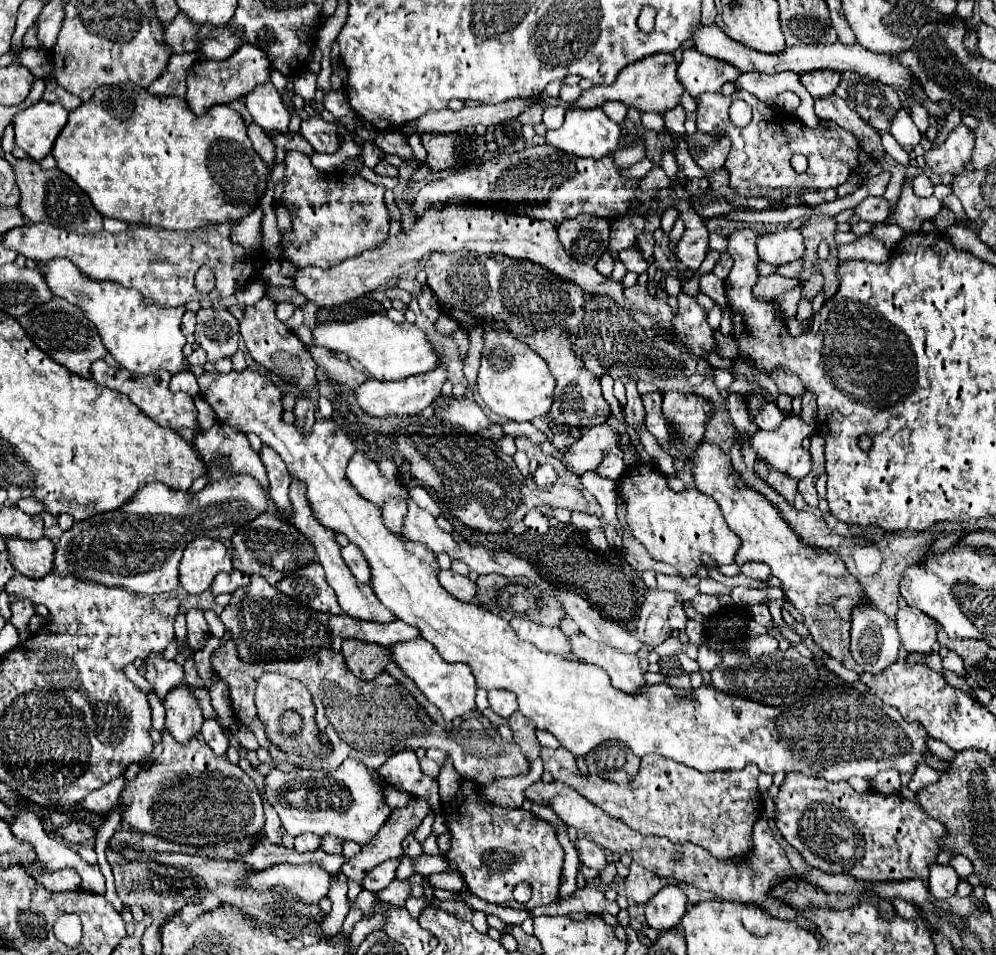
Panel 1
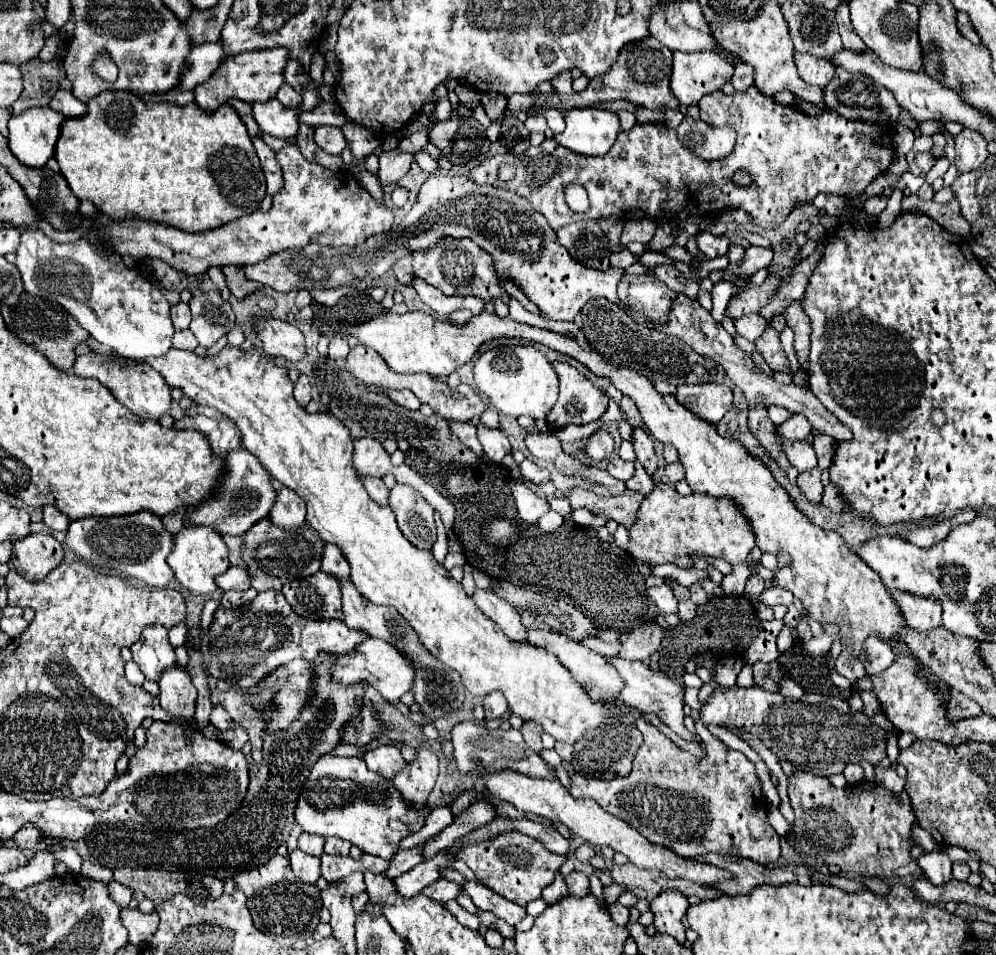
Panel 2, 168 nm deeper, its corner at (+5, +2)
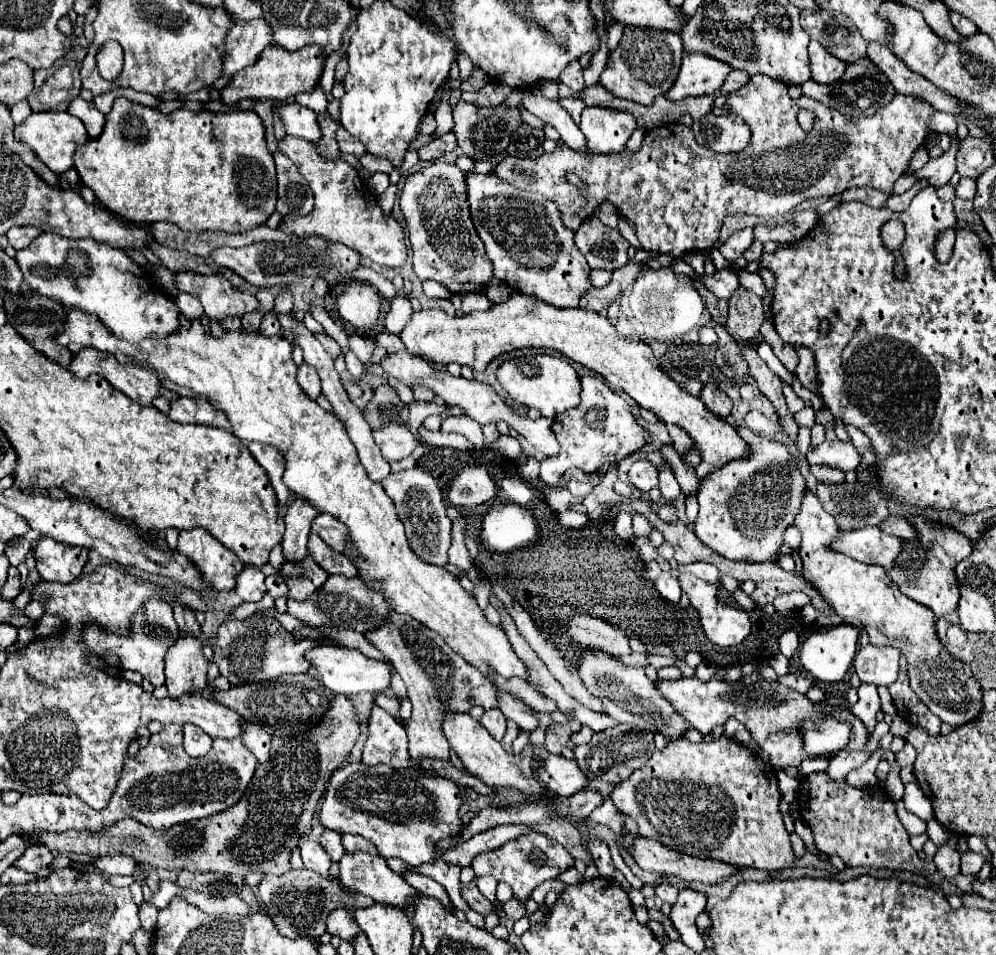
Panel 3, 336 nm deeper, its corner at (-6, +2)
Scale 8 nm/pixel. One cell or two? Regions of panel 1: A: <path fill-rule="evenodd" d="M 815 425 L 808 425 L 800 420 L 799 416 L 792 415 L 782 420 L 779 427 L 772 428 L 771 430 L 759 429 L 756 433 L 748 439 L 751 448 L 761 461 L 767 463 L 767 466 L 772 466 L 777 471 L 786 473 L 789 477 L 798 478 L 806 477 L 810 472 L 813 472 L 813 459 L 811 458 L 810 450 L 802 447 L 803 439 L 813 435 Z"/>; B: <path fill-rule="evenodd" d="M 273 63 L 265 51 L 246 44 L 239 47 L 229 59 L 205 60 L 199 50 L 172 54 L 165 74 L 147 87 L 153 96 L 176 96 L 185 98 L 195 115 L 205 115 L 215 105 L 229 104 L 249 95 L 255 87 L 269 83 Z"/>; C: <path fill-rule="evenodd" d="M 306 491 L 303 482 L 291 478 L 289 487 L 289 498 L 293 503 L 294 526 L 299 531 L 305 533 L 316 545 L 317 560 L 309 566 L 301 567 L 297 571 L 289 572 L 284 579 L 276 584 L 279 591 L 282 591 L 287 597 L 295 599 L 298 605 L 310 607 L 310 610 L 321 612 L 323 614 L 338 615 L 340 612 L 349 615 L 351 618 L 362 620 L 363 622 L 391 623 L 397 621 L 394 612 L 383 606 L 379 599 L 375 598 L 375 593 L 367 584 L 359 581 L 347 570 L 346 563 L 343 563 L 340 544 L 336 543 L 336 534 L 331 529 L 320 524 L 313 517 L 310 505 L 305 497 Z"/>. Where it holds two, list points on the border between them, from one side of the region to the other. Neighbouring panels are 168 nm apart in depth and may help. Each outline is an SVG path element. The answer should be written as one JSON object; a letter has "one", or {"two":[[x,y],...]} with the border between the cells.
{"A":"one","B":{"two":[[204,60],[197,62],[188,71],[185,97]]},"C":{"two":[[316,561],[323,569],[324,578],[334,591],[341,611]]}}

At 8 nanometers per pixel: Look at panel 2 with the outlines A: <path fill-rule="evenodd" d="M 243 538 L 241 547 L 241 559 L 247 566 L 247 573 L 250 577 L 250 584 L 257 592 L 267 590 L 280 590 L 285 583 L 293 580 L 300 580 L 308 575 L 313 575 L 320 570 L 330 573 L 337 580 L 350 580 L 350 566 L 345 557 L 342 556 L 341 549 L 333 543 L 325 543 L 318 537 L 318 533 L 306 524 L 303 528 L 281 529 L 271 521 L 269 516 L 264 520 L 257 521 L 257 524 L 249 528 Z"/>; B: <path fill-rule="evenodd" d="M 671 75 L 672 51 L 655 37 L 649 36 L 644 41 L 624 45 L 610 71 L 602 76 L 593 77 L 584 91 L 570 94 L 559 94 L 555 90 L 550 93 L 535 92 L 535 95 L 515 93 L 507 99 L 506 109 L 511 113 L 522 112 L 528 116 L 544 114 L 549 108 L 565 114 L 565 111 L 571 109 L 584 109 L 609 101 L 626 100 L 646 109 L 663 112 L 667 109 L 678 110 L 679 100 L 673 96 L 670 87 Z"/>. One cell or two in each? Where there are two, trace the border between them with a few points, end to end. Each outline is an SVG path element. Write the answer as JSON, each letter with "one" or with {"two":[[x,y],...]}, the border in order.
{"A":{"two":[[325,543],[321,553],[320,569]]},"B":"one"}

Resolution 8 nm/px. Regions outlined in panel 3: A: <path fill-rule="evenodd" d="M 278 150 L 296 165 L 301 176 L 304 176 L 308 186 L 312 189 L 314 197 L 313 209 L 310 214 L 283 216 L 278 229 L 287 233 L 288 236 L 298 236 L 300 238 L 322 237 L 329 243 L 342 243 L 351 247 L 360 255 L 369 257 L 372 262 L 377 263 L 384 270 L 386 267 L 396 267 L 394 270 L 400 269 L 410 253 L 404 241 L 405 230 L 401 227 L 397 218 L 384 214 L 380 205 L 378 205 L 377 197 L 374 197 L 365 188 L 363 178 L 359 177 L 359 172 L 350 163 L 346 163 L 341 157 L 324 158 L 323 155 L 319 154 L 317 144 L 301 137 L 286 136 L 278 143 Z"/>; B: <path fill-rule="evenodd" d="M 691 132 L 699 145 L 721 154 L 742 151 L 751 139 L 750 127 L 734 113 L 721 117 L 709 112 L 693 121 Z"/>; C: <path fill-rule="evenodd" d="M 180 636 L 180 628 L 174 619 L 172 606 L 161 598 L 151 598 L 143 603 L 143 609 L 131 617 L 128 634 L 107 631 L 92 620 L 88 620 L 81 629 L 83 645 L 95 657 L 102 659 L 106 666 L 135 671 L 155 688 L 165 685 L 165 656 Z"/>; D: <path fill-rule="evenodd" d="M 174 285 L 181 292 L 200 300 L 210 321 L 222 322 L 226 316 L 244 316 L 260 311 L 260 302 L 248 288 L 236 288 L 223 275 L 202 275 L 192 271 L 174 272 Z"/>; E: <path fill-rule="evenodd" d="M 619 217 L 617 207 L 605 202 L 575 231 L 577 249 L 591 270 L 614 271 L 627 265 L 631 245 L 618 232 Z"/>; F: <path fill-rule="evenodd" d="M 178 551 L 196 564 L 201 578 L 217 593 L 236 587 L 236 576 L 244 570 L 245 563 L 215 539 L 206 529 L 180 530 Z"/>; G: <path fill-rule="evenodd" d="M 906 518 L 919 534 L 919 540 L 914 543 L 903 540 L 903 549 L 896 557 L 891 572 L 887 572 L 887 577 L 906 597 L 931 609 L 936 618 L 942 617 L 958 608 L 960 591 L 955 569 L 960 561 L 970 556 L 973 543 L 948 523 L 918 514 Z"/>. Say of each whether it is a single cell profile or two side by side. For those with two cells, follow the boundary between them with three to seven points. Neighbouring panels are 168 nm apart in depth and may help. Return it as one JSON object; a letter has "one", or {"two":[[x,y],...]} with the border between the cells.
{"A":"one","B":"one","C":"one","D":"one","E":{"two":[[594,214],[608,227],[616,229]]},"F":"one","G":"one"}

